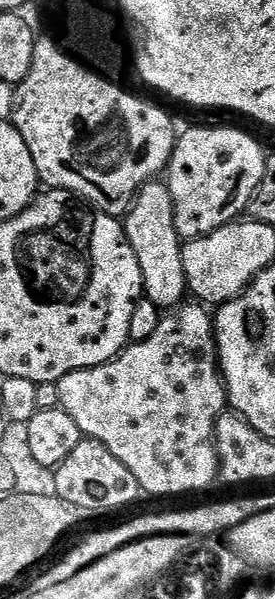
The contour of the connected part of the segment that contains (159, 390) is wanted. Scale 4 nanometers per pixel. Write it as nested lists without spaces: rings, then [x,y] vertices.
[[[179,304],[169,310],[161,318],[159,326],[152,335],[148,335],[143,341],[134,341],[128,344],[117,357],[114,357],[108,363],[97,365],[91,369],[72,371],[68,375],[64,375],[64,379],[58,381],[59,406],[61,409],[68,411],[68,415],[72,415],[72,419],[76,419],[76,427],[80,427],[80,431],[89,440],[104,443],[104,447],[108,447],[108,451],[112,451],[112,455],[116,455],[116,459],[120,459],[120,463],[124,463],[124,467],[128,467],[128,471],[132,471],[132,475],[136,475],[138,488],[143,494],[151,493],[154,497],[178,497],[181,493],[198,493],[201,489],[208,488],[217,477],[218,479],[220,477],[220,449],[215,442],[215,429],[218,420],[221,419],[224,410],[227,408],[228,390],[220,368],[216,321],[211,310],[205,304],[186,304]]]

